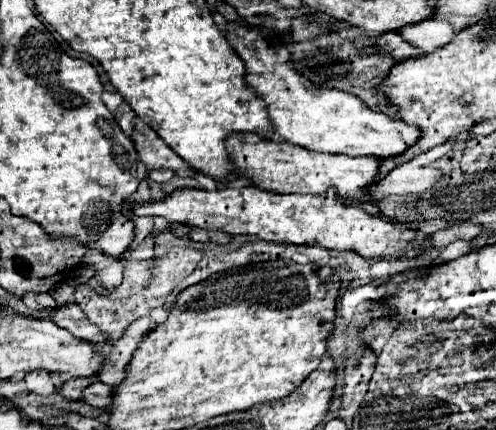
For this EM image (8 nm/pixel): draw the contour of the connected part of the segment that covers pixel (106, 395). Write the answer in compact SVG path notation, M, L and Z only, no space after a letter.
M95 382L95 384L85 388L83 402L91 404L91 406L97 406L97 408L107 408L111 404L111 396L113 396L111 386L107 386L103 382Z

